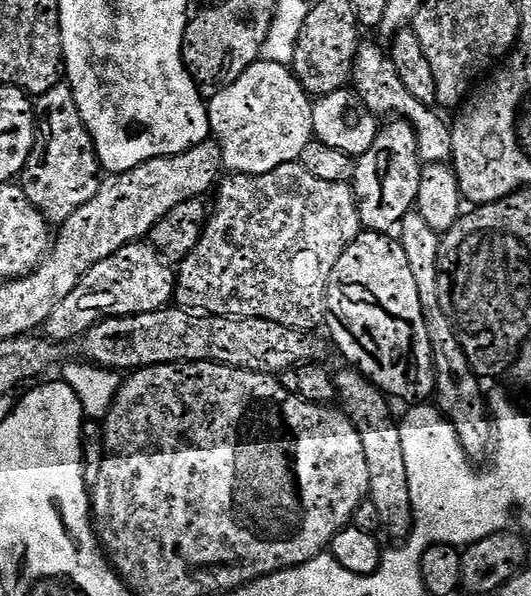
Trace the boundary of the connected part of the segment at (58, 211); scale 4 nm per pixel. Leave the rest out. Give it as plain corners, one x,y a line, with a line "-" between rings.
61,82
52,90
48,90
43,96
35,99
35,113
41,117
40,120
40,148
42,144
42,160
31,163
31,171
34,170
34,178
28,184
26,197
43,217
52,226
59,226
74,214
80,206
94,198
100,189
104,177
104,169
98,161
98,151
94,145
94,140
90,136
90,131
82,121
80,110
76,106
74,91
69,83

